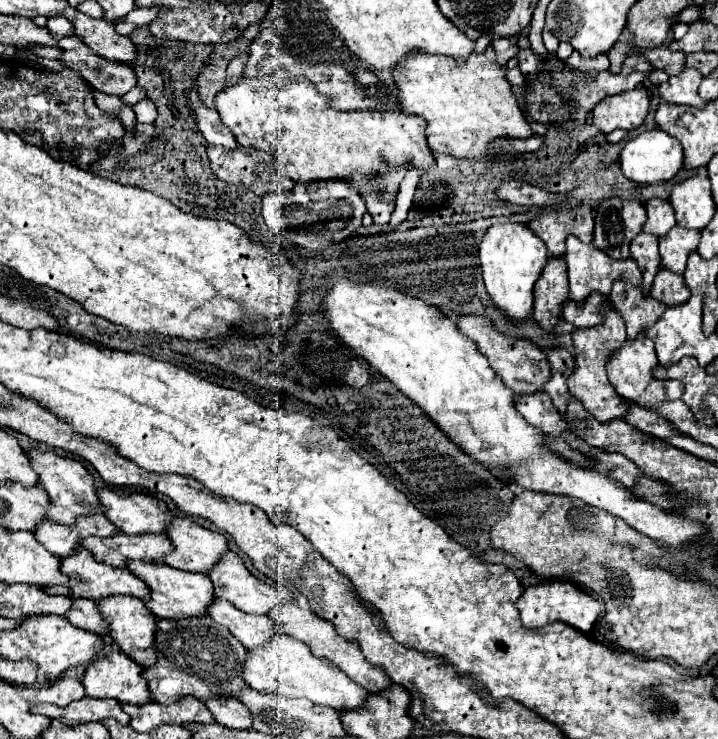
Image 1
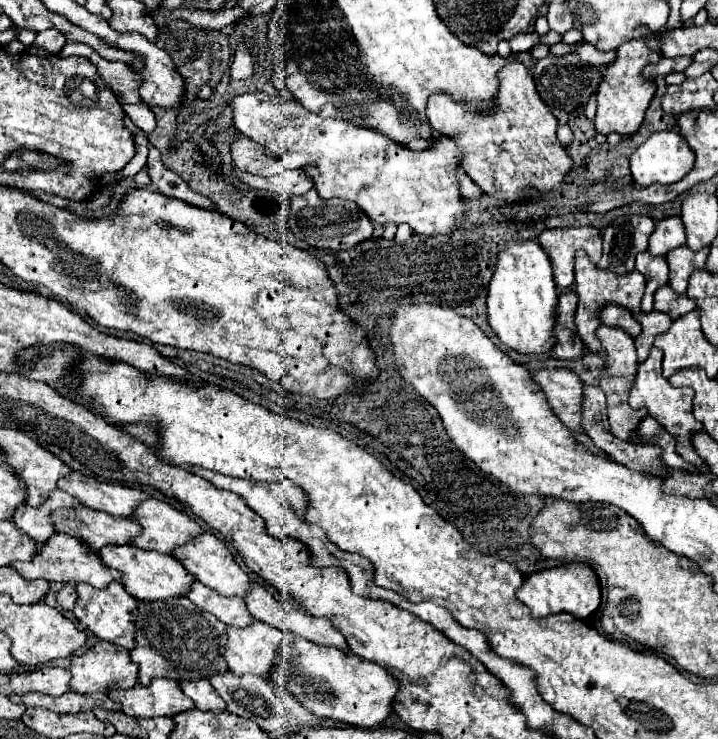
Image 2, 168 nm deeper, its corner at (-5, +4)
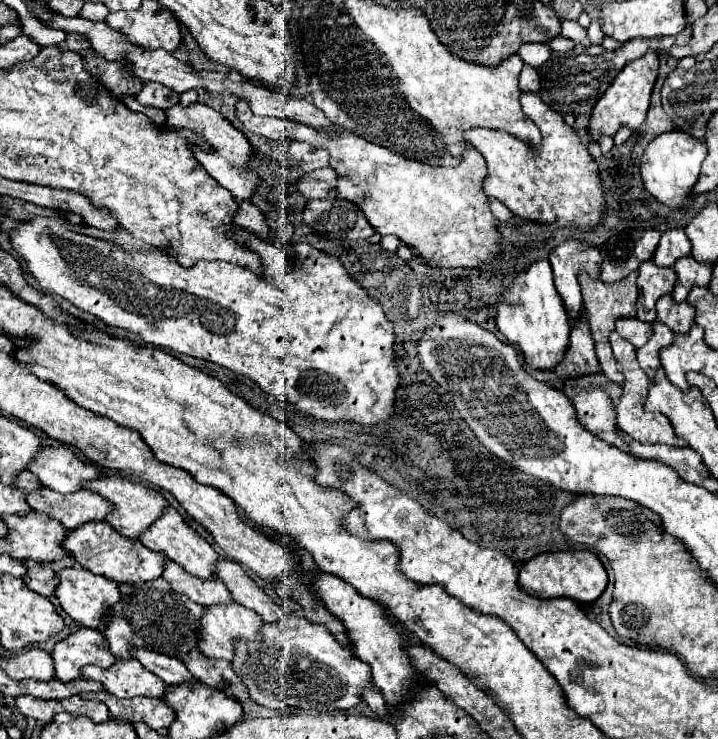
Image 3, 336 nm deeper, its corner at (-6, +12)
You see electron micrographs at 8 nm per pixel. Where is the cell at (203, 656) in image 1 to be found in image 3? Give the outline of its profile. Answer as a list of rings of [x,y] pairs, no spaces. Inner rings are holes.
[[[164,578],[138,584],[120,584],[120,600],[114,604],[114,608],[110,608],[104,636],[110,644],[110,652],[122,660],[128,660],[128,650],[132,646],[176,658],[178,654],[198,648],[198,618],[202,612],[204,608],[200,604],[192,602],[184,594],[174,592]]]

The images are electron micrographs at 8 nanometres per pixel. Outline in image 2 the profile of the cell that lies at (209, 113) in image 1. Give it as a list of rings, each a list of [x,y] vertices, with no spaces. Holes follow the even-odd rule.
[[[231,132],[231,158],[239,170],[257,176],[275,176],[289,168],[303,168],[309,162],[305,154],[289,152],[281,158],[267,158],[265,150],[259,144],[241,136],[239,132]]]

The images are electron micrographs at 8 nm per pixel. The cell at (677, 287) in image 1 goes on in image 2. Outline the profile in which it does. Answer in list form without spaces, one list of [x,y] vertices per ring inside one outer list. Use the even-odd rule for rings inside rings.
[[[665,284],[655,292],[655,308],[659,312],[667,312],[671,318],[679,318],[685,312],[695,310],[697,304],[691,298],[687,298],[685,294],[673,292],[673,288],[669,288],[669,284]]]

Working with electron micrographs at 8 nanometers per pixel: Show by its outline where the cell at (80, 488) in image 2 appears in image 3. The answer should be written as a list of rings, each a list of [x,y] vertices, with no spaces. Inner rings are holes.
[[[66,444],[42,446],[30,462],[30,472],[38,476],[46,488],[60,494],[82,490],[82,482],[100,476],[96,466],[84,464]]]

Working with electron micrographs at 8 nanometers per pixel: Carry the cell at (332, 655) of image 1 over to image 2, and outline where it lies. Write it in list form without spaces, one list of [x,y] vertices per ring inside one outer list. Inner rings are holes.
[[[253,584],[253,590],[247,594],[245,604],[247,604],[249,612],[251,612],[257,620],[261,620],[261,622],[265,622],[265,624],[271,624],[271,626],[275,626],[275,628],[279,628],[279,630],[285,630],[285,632],[291,632],[291,634],[297,634],[297,636],[301,636],[301,638],[305,638],[305,640],[311,640],[311,642],[317,642],[317,644],[321,644],[321,646],[333,646],[333,648],[341,648],[341,652],[349,652],[349,646],[347,646],[343,634],[337,632],[337,628],[333,628],[329,620],[311,616],[311,614],[305,612],[303,608],[295,608],[293,604],[287,604],[287,602],[277,600],[271,592],[267,592],[267,590],[265,590],[263,586],[259,586],[259,584]]]

